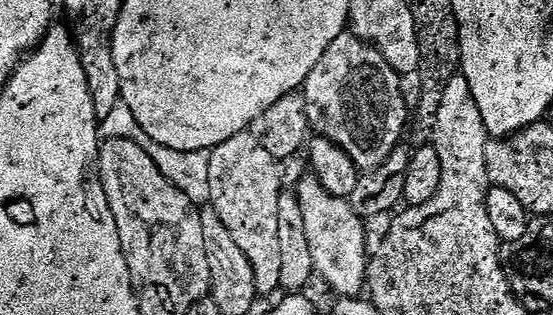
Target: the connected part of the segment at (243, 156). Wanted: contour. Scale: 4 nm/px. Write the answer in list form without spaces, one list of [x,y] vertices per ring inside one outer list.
[[[250,130],[237,133],[214,148],[209,161],[210,206],[214,207],[217,217],[225,221],[225,229],[233,233],[233,241],[237,241],[241,253],[249,257],[249,265],[253,265],[255,289],[260,296],[280,290],[281,248],[277,241],[277,201],[284,187],[279,180],[279,167],[280,164]]]

